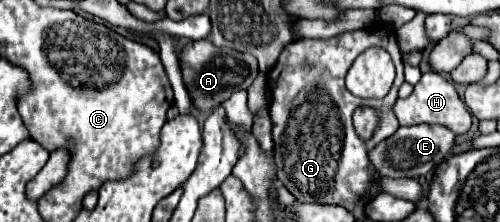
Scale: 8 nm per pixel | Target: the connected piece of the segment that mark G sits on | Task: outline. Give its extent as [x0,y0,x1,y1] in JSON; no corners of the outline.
[268,26,404,206]

